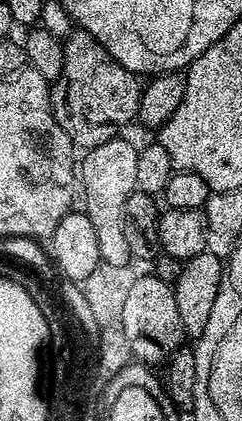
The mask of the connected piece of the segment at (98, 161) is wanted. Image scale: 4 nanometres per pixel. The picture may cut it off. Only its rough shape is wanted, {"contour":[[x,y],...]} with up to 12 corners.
{"contour":[[125,136],[85,150],[80,193],[100,262],[124,267],[124,203],[139,146]]}

